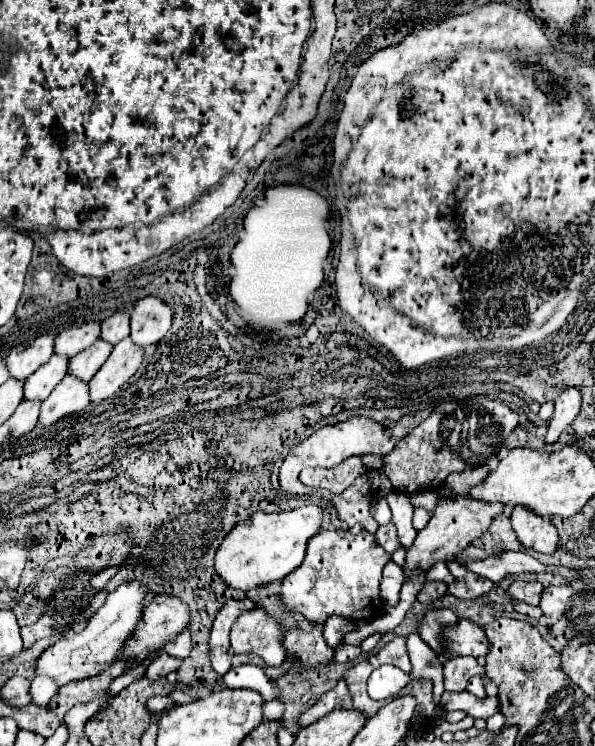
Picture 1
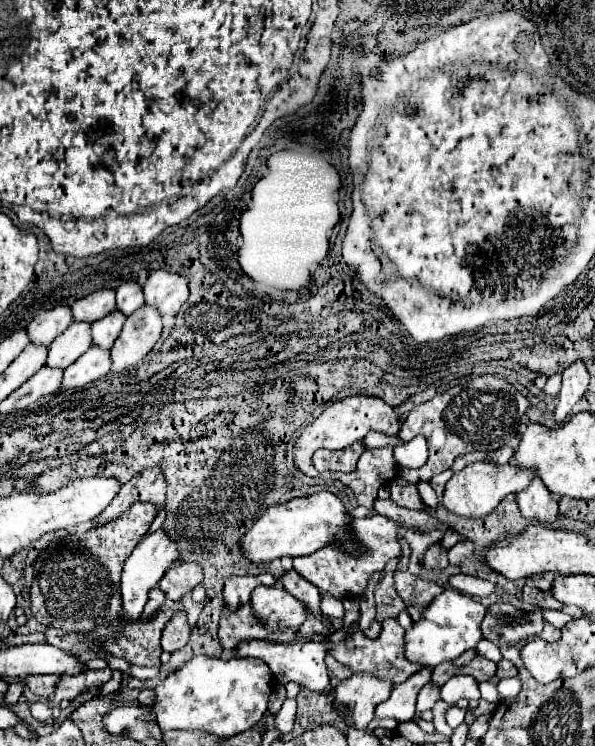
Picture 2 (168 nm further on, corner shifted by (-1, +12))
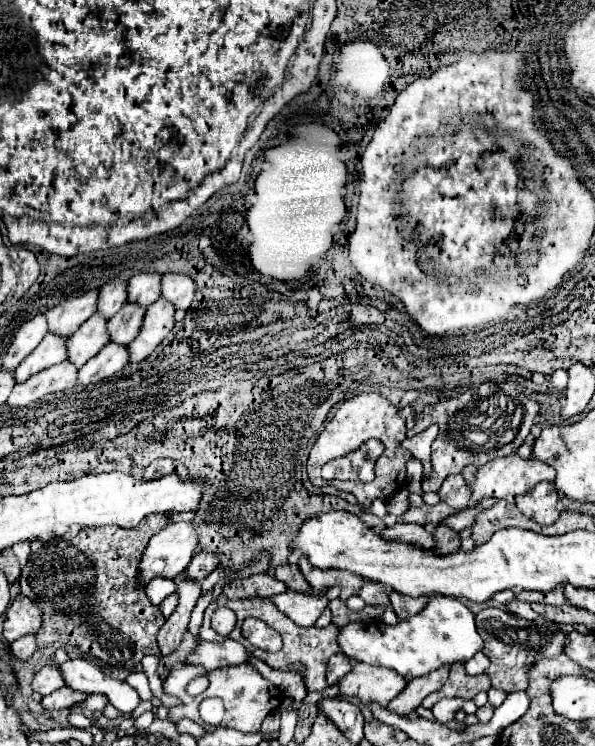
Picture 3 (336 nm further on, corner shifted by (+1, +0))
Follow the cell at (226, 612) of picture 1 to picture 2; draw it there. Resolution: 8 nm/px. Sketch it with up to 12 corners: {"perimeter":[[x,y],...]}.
{"perimeter":[[270,572],[258,576],[230,576],[224,584],[224,600],[238,608],[250,600],[256,586],[272,586]]}

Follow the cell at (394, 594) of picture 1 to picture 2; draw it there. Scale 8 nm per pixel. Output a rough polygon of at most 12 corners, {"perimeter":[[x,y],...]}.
{"perimeter":[[394,572],[396,592],[414,622],[444,588],[436,582]]}

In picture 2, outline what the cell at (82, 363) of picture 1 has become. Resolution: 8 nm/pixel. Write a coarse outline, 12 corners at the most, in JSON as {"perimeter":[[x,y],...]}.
{"perimeter":[[120,310],[92,324],[94,344],[112,348],[126,316]]}

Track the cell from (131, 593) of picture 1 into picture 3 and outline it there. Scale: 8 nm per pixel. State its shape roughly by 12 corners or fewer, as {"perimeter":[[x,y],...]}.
{"perimeter":[[192,522],[168,524],[140,558],[138,586],[188,568]]}

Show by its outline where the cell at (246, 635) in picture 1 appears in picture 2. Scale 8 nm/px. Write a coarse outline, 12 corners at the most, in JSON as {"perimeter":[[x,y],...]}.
{"perimeter":[[258,586],[250,604],[274,632],[300,628],[306,606],[280,586]]}

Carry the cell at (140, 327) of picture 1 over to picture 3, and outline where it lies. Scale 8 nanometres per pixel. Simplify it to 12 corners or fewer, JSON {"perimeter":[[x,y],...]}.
{"perimeter":[[186,274],[162,276],[162,298],[188,310],[194,282]]}

